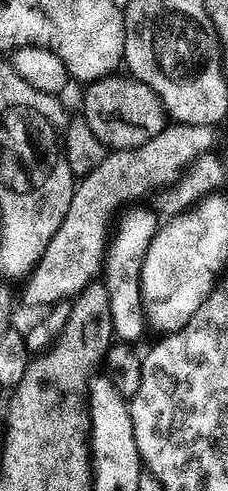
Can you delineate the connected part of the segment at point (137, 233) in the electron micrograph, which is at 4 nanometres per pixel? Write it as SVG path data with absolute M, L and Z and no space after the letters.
M132 206L123 211L121 228L118 233L111 235L102 263L102 283L109 296L110 321L113 323L115 337L127 344L134 344L146 331L138 276L142 269L141 258L160 226L155 214L142 207L146 206Z

